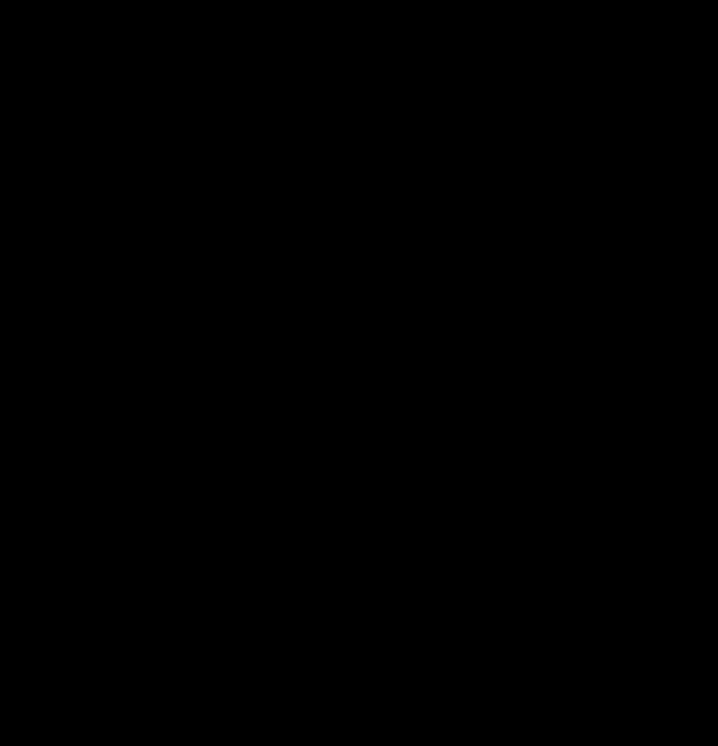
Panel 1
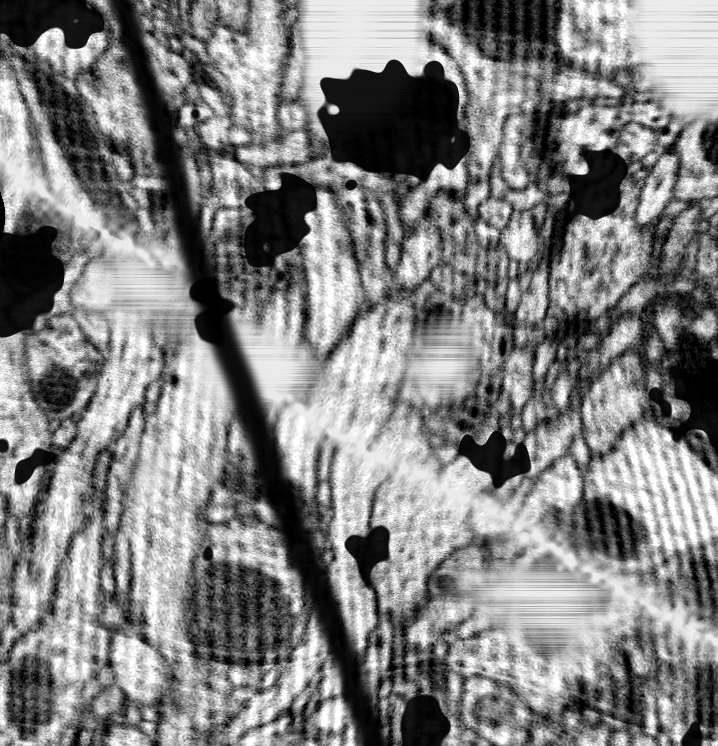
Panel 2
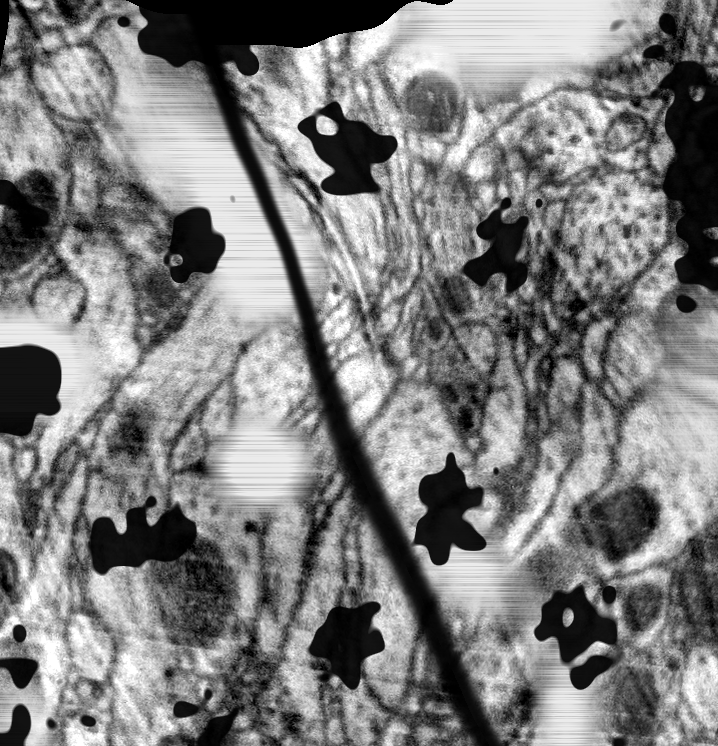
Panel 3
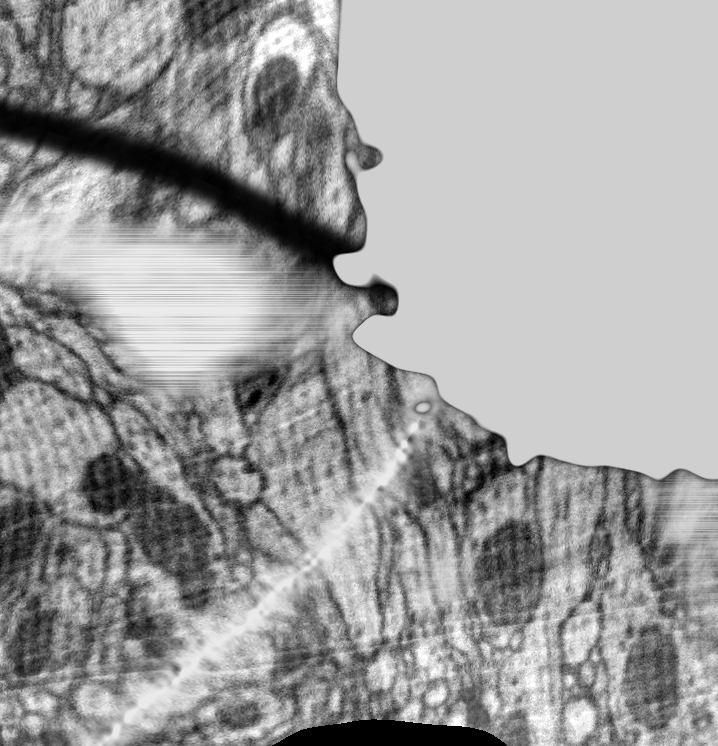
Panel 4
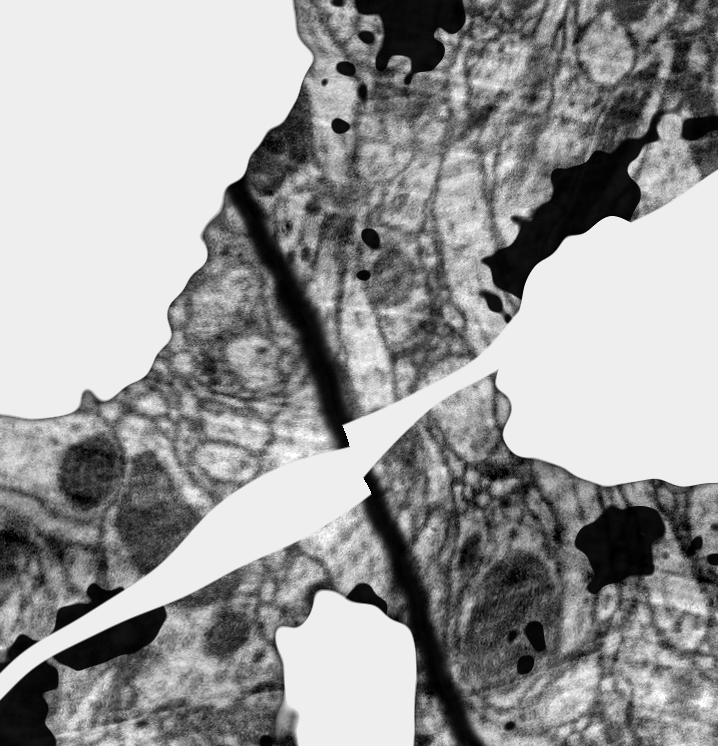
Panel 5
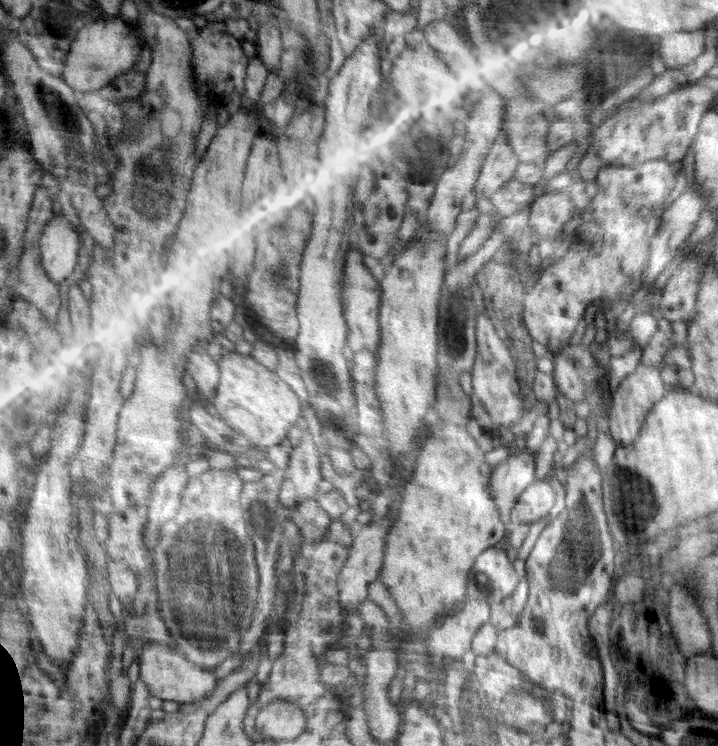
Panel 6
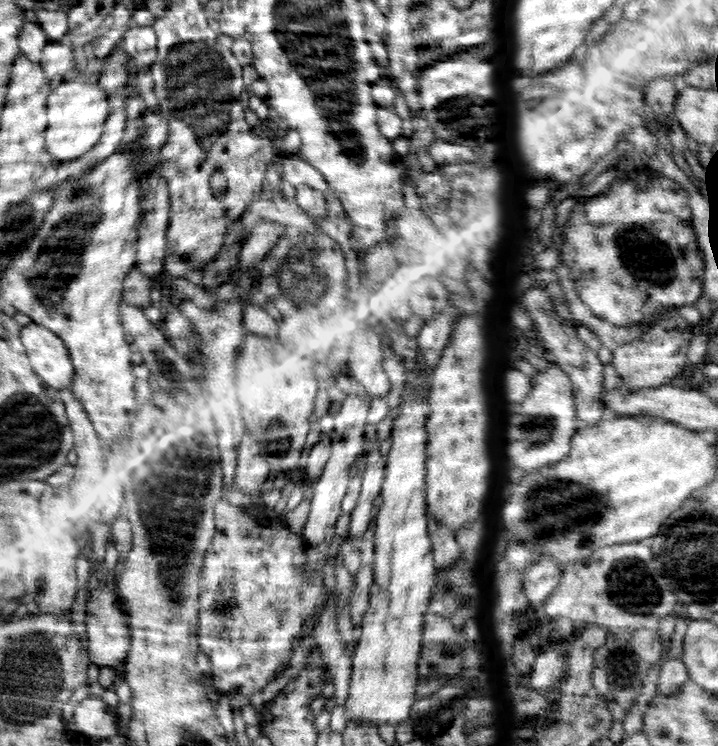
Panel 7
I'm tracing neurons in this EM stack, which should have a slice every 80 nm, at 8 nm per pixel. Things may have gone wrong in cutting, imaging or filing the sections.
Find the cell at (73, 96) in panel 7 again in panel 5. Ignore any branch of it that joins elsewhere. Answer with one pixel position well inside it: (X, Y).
(601, 46)

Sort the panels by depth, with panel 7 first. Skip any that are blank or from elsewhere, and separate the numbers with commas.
7, 3, 4, 2, 5, 6

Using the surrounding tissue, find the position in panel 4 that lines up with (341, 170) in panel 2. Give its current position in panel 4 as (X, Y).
(341, 215)

